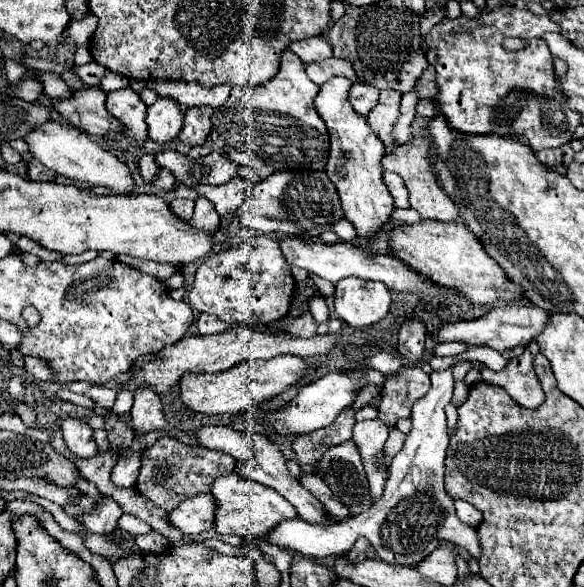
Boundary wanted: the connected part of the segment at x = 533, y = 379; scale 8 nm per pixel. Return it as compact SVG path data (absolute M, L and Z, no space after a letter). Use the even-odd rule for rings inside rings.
M531 342L525 352L517 358L511 358L503 370L495 372L485 368L481 372L483 380L505 388L517 404L525 408L539 408L545 402L545 392L541 392L541 384L533 372L533 360L537 354L537 342Z

